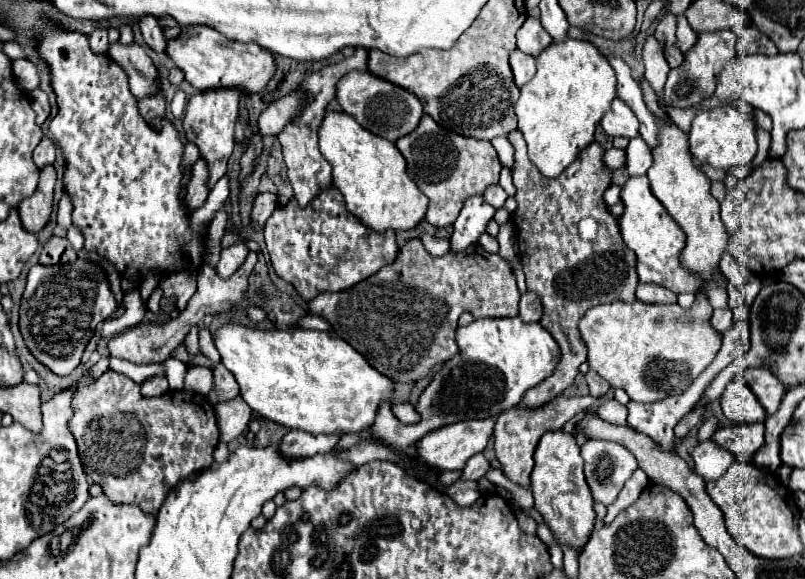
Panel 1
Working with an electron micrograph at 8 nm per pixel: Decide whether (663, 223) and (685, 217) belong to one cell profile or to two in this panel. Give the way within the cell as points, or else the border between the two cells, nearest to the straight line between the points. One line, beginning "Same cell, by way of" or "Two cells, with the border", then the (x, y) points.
Two cells, with the border (646, 176), (658, 201), (662, 203), (665, 210), (686, 233), (686, 248), (683, 250), (681, 262), (686, 269), (694, 272)

